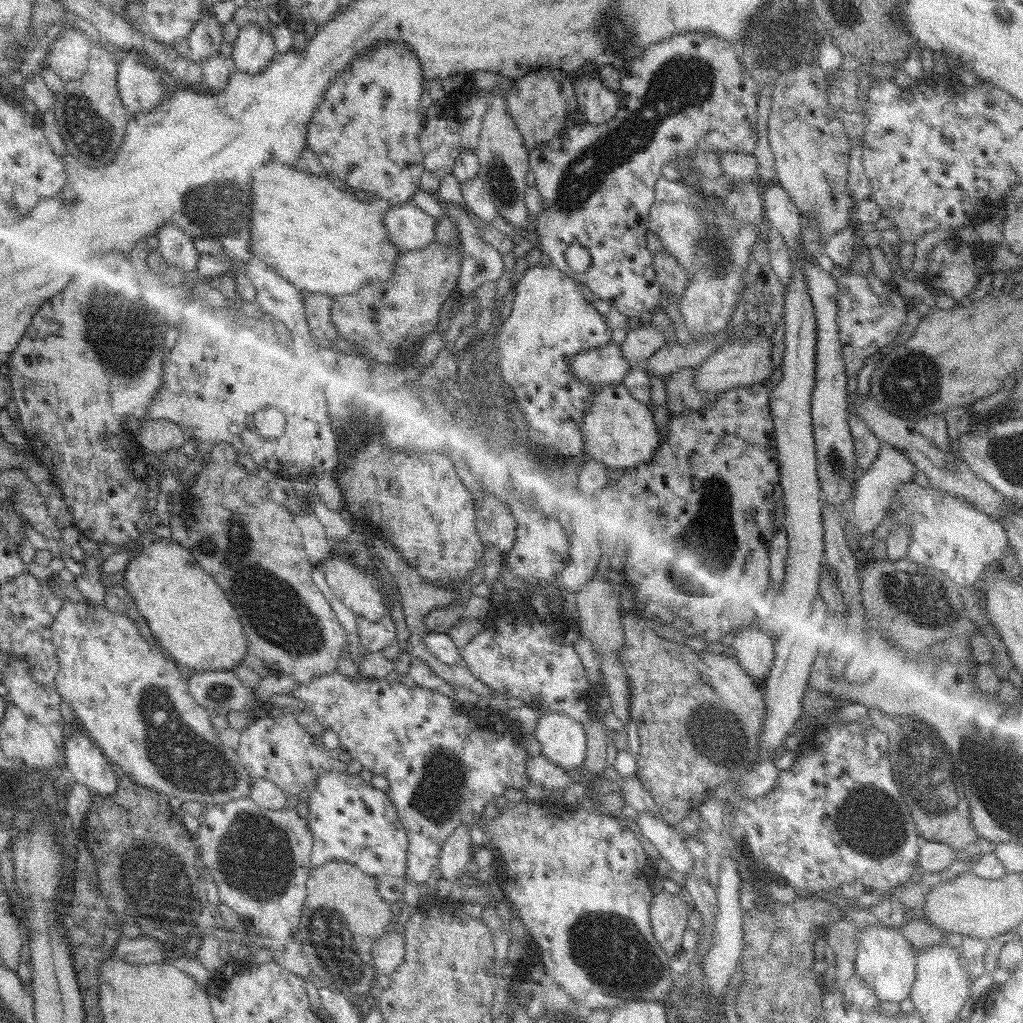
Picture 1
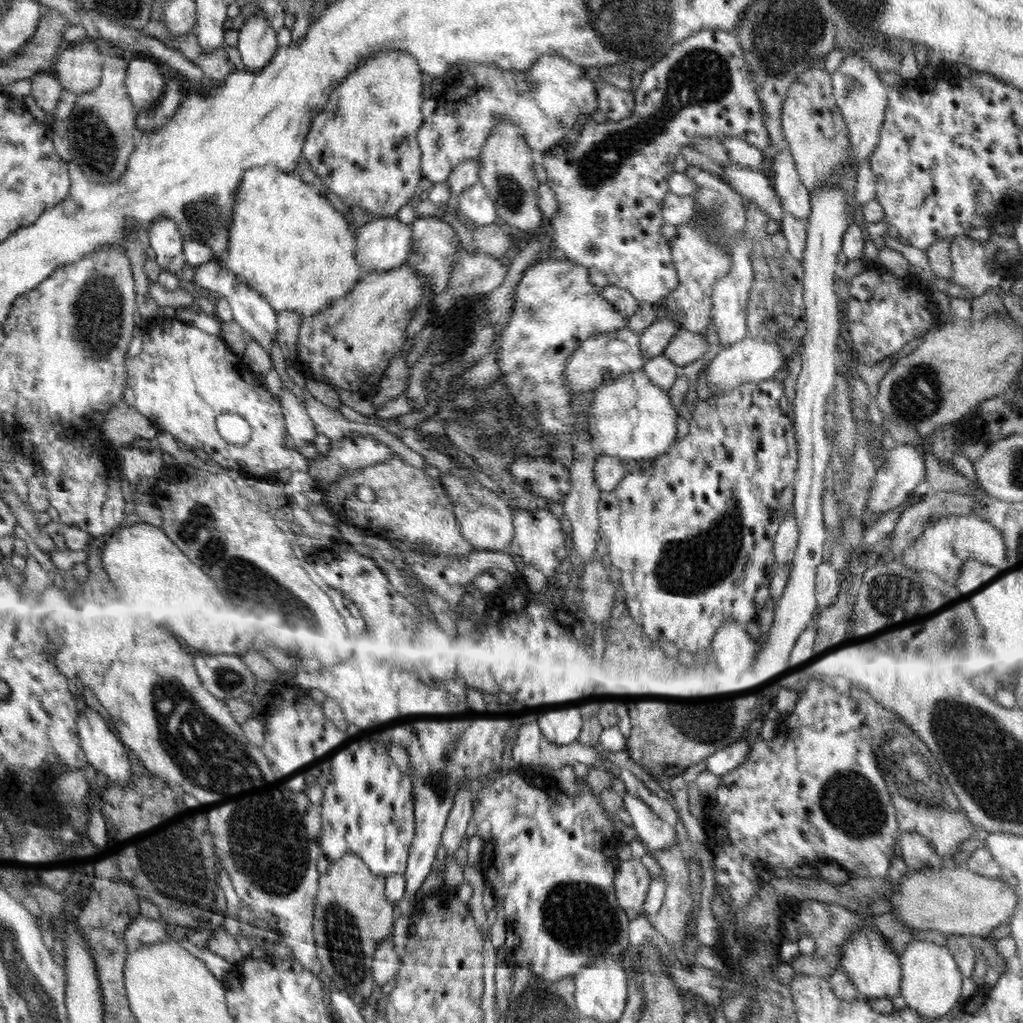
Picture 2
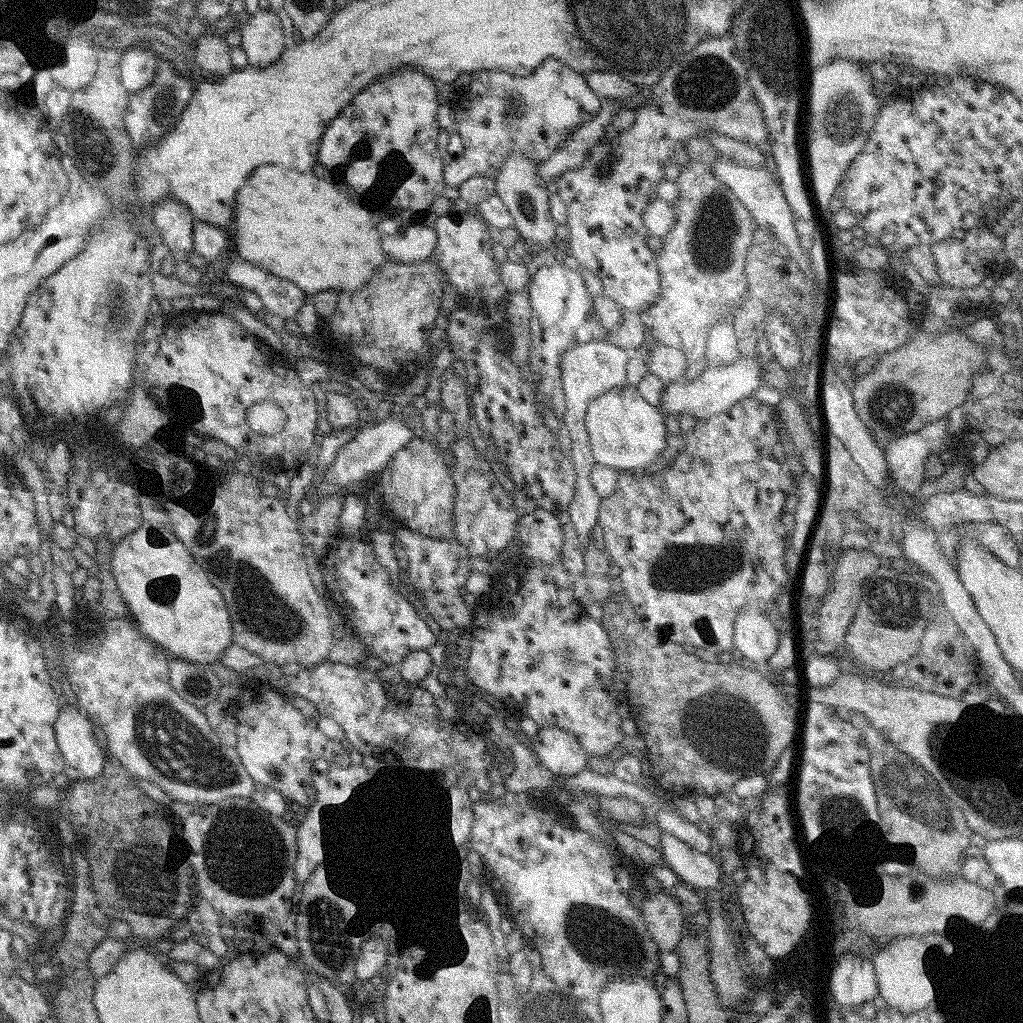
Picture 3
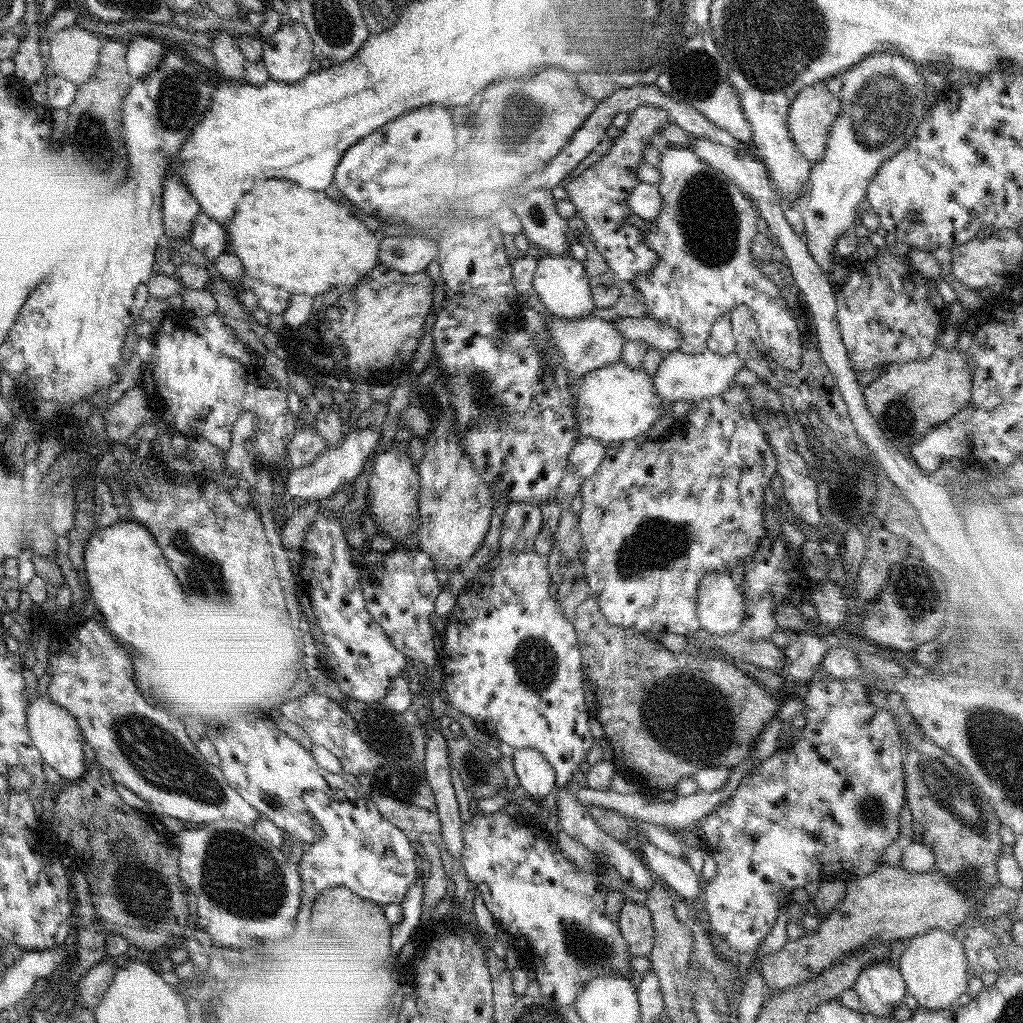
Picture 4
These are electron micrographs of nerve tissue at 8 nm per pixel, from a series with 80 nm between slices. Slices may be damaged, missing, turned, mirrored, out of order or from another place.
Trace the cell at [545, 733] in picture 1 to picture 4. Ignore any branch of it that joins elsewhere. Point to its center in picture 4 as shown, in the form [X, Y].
[536, 775]

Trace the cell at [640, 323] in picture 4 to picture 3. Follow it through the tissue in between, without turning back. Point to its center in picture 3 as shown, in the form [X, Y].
[669, 364]

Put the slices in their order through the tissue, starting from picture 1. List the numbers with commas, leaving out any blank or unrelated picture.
1, 2, 3, 4

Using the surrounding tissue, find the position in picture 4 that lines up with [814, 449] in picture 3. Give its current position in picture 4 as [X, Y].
[805, 437]

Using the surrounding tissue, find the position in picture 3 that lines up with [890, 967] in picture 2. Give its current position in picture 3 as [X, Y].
[867, 968]

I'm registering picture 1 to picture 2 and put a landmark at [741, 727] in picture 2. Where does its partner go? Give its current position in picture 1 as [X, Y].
[762, 754]

